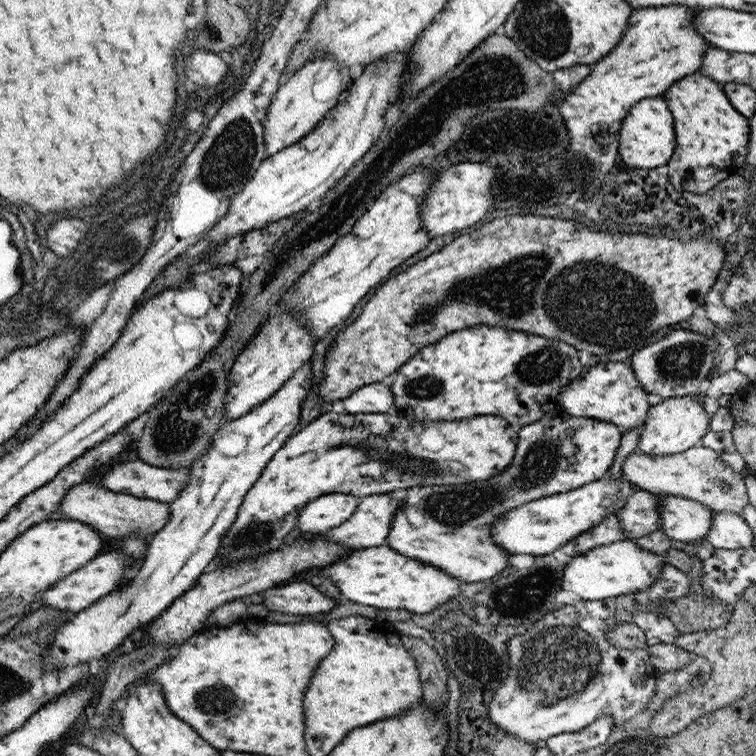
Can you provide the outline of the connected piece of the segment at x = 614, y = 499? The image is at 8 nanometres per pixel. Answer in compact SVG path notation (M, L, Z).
M604 476L583 488L546 496L502 514L490 529L490 538L499 548L504 548L508 555L550 555L568 541L598 525L606 516L618 516L628 496L634 493L630 491L628 480L611 480L609 476Z

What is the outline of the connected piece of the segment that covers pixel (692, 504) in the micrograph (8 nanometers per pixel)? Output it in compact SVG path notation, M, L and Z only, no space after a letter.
M659 493L659 530L673 541L700 542L712 525L712 510L694 500Z

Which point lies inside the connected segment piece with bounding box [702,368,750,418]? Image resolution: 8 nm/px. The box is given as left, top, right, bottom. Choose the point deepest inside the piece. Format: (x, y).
(732, 381)

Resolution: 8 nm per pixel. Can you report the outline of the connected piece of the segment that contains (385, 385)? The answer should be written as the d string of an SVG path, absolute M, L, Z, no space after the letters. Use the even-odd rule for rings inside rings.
M388 381L364 385L341 401L348 414L382 414L394 408L394 396Z

